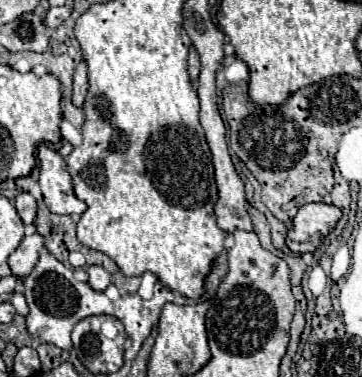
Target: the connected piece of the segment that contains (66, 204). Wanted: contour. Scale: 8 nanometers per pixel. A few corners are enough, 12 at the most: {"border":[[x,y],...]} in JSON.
{"border":[[37,148],[39,186],[49,212],[77,216],[87,206],[73,194],[65,160]]}

